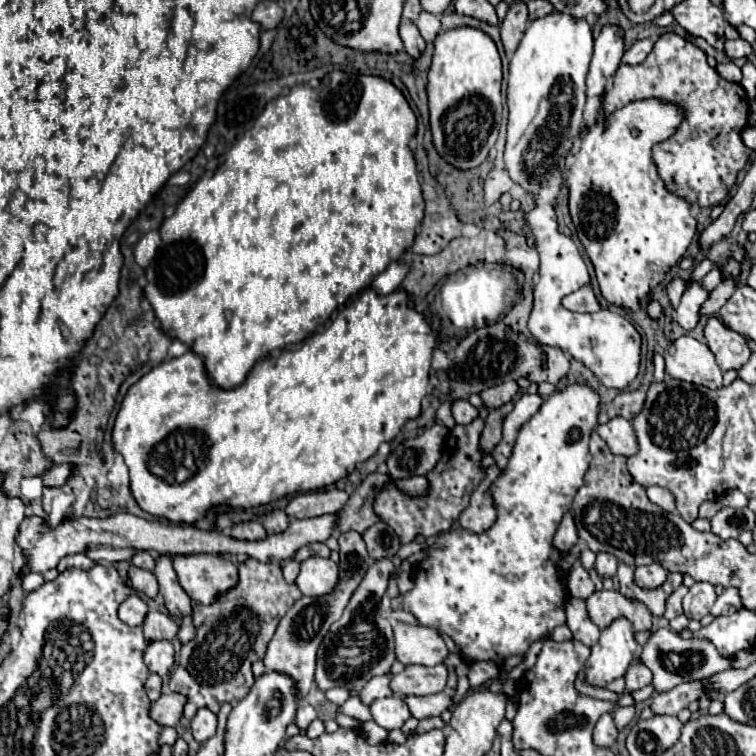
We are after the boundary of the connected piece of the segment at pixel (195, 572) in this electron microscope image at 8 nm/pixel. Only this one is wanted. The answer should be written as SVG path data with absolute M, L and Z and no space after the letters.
M216 554L176 556L174 570L184 592L200 604L212 602L220 590L236 586L236 566Z

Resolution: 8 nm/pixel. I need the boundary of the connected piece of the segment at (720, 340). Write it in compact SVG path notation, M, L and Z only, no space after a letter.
M710 318L704 328L706 344L714 352L716 362L722 370L740 370L750 358L748 342L742 334L730 330L718 318Z

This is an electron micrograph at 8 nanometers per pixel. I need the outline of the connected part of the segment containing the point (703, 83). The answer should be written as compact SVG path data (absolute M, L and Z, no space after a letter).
M668 32L656 40L654 50L642 64L618 68L614 88L604 96L604 112L612 112L640 98L676 102L686 110L686 120L676 134L654 146L654 162L668 190L700 208L724 202L738 172L750 158L750 150L740 138L742 128L748 124L746 90L740 84L724 80L710 68L706 54L698 46Z

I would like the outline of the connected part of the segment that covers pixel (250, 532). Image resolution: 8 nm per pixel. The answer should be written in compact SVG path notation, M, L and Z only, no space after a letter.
M258 520L240 522L232 526L232 538L238 538L238 540L260 540L264 536L266 536L266 530Z

